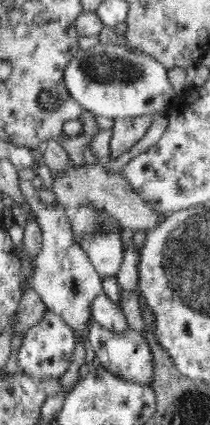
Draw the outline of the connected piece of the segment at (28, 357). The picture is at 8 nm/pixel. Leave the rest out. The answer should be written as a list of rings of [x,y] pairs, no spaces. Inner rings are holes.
[[[46,307],[42,319],[25,331],[19,348],[17,367],[22,367],[30,375],[46,375],[49,379],[58,379],[70,367],[70,357],[76,347],[76,334],[64,320],[50,308]]]

